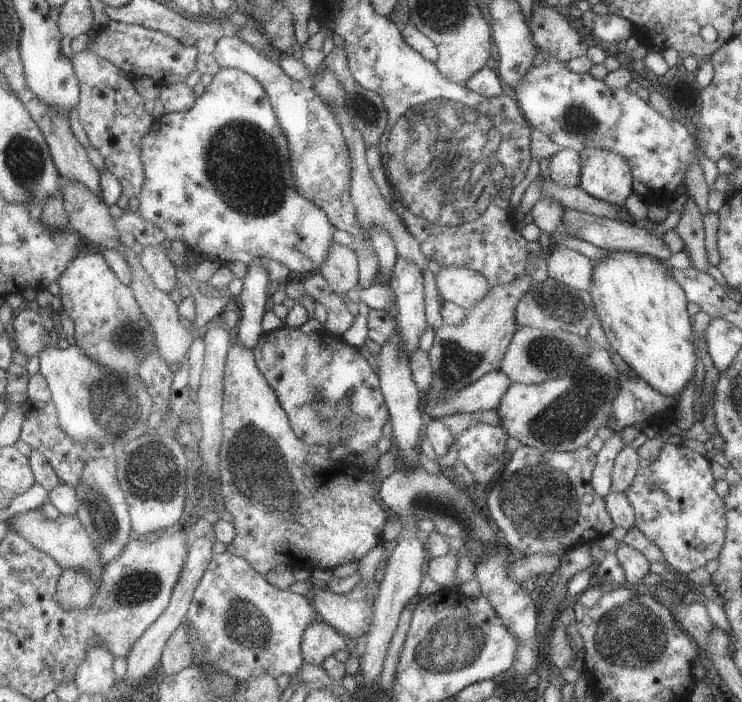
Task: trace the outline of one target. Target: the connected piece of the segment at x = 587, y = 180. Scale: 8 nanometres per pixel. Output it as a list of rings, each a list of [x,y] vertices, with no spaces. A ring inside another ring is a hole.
[[[585,148],[578,151],[581,158],[581,170],[579,170],[579,187],[589,196],[597,200],[603,200],[611,206],[623,206],[625,199],[633,193],[633,180],[629,164],[621,156],[601,148]]]

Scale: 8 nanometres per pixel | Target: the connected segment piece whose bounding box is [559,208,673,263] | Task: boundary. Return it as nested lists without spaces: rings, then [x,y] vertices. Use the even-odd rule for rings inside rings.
[[[565,208],[565,210],[563,210],[561,222],[563,222],[563,224],[559,226],[559,231],[570,235],[571,237],[591,243],[593,246],[603,249],[604,251],[635,252],[635,254],[643,254],[643,256],[661,259],[666,263],[668,258],[673,254],[673,252],[669,250],[669,246],[665,246],[663,234],[652,234],[638,224],[609,220],[608,218],[597,218],[592,214],[577,212],[570,208]]]

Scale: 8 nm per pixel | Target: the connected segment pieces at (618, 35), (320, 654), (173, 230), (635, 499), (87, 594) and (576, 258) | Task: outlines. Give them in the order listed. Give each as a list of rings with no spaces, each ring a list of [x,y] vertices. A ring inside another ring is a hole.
[[[588,11],[586,15],[580,17],[580,20],[585,30],[589,31],[589,34],[591,33],[593,38],[601,43],[622,44],[634,36],[631,23],[615,15],[596,15]]]
[[[322,618],[316,619],[303,636],[303,656],[307,664],[323,666],[323,662],[335,652],[349,648],[350,652],[353,651],[349,640]]]
[[[222,67],[221,72],[214,75],[212,83],[205,88],[205,92],[199,96],[197,104],[191,110],[167,113],[163,118],[156,119],[151,132],[143,138],[141,160],[143,160],[147,180],[143,185],[141,196],[138,196],[140,204],[137,211],[141,212],[143,218],[147,218],[147,222],[153,222],[159,228],[163,228],[169,240],[182,240],[188,249],[209,256],[212,260],[218,260],[222,265],[241,261],[248,266],[255,258],[272,259],[284,264],[289,269],[290,275],[313,272],[327,260],[331,252],[331,244],[334,242],[333,236],[338,228],[331,224],[325,210],[298,191],[290,156],[290,140],[279,122],[278,113],[275,112],[266,88],[248,72],[234,67]]]
[[[665,443],[659,456],[653,460],[639,459],[637,474],[625,496],[634,510],[634,527],[643,533],[663,554],[668,570],[682,579],[695,568],[703,567],[709,560],[718,558],[725,536],[725,506],[713,490],[715,478],[709,466],[710,461],[688,447]]]
[[[64,569],[57,587],[59,602],[66,610],[85,610],[96,599],[97,584],[87,570]]]
[[[555,248],[546,260],[549,277],[568,287],[588,291],[591,286],[592,261],[571,249]]]

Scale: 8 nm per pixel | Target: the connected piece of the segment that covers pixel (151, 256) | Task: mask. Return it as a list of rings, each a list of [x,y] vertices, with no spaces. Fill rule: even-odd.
[[[167,244],[160,246],[144,247],[141,254],[145,270],[151,274],[155,280],[157,288],[165,292],[173,292],[180,283],[177,280],[177,270],[175,264],[167,256]]]

